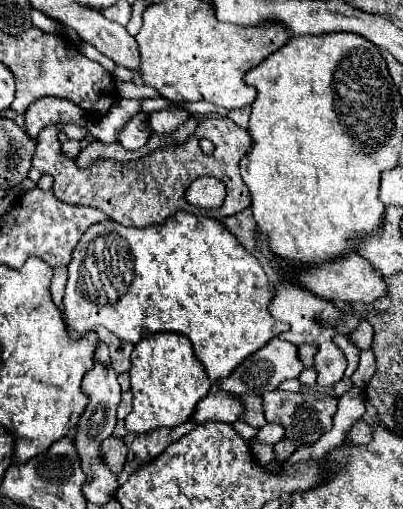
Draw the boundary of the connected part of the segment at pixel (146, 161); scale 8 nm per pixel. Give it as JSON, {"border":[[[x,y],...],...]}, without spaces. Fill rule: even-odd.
{"border":[[[202,118],[198,120],[196,132],[184,144],[168,144],[130,162],[120,162],[114,158],[98,158],[90,168],[78,172],[76,158],[68,158],[66,154],[62,154],[62,144],[58,140],[56,126],[46,126],[38,134],[38,146],[32,158],[32,166],[40,174],[50,174],[54,178],[52,192],[54,196],[58,196],[58,200],[68,204],[92,206],[124,226],[144,228],[152,224],[162,224],[164,218],[172,216],[176,210],[186,210],[194,216],[210,216],[216,220],[246,210],[250,206],[250,192],[242,182],[238,164],[242,156],[248,152],[250,144],[252,144],[250,132],[238,128],[230,118]],[[202,138],[214,142],[212,156],[202,154],[198,144]],[[200,176],[216,176],[226,184],[226,198],[220,208],[202,210],[186,202],[184,194],[188,186]]]}

